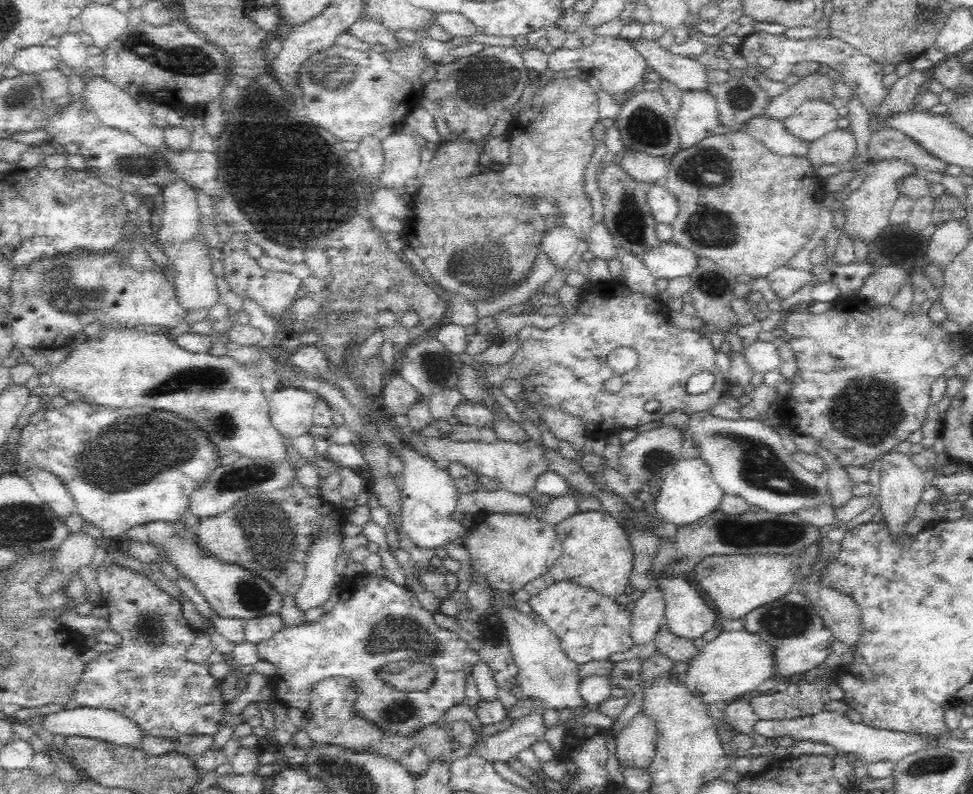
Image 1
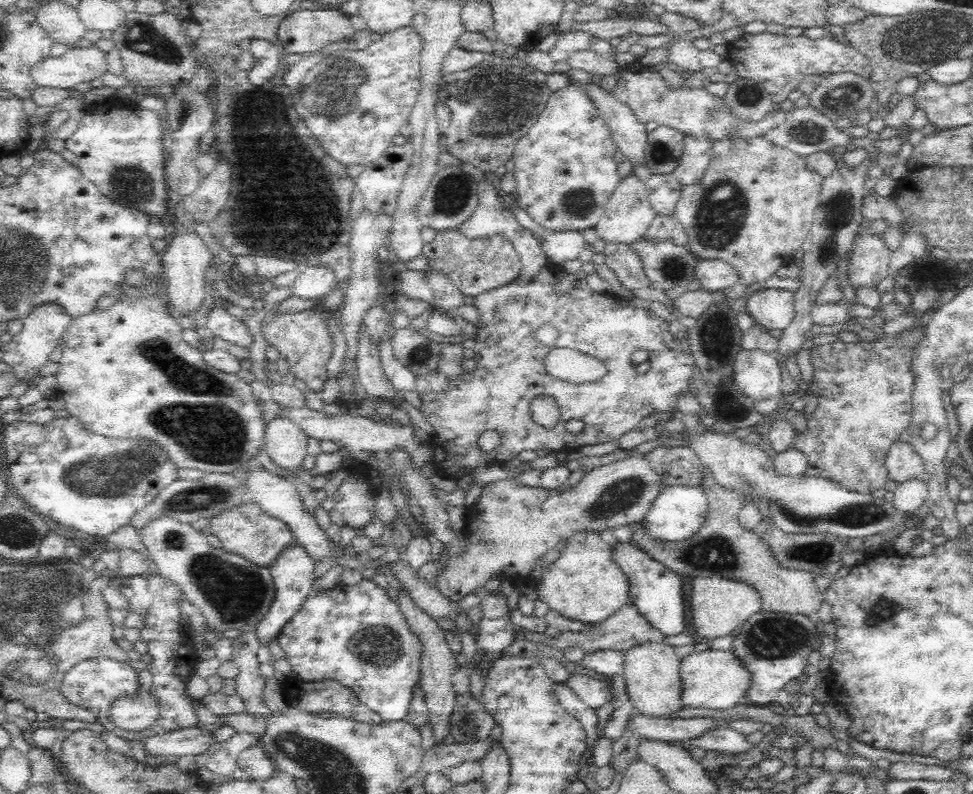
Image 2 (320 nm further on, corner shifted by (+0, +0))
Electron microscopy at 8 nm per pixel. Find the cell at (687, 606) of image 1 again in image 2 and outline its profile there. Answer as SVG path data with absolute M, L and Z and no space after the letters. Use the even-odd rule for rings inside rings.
M619 543L615 550L615 559L628 577L629 601L640 610L643 618L646 618L646 621L660 629L666 636L682 634L688 628L688 624L684 616L680 576L630 544Z

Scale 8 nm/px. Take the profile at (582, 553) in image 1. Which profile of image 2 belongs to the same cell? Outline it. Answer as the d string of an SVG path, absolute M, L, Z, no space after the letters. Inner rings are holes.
M594 529L572 534L562 554L542 572L534 596L565 618L586 624L604 622L629 602L628 577L616 563L615 550Z

